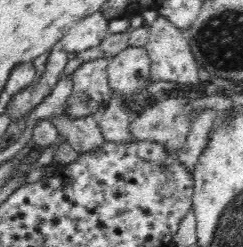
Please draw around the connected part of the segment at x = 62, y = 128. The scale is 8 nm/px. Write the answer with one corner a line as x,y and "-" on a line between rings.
64,113
51,115
50,119
61,137
80,154
95,151
106,142
93,115
71,118

